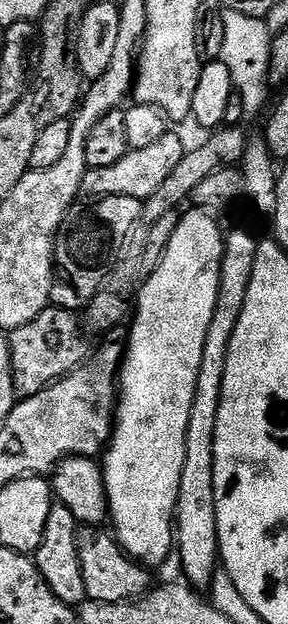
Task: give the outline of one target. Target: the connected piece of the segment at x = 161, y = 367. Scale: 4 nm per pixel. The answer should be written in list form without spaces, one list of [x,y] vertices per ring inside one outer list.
[[[194,207],[188,208],[188,213],[185,212],[180,216],[179,222],[177,223],[177,231],[173,231],[173,239],[169,239],[169,247],[165,251],[163,256],[163,262],[157,267],[157,271],[153,271],[153,275],[149,275],[140,284],[138,294],[135,298],[135,304],[133,306],[133,316],[130,318],[129,326],[131,325],[131,334],[126,334],[125,337],[125,352],[123,354],[123,368],[119,371],[119,396],[117,398],[117,408],[115,410],[115,432],[111,435],[111,444],[107,446],[105,452],[101,457],[101,464],[103,467],[103,474],[105,475],[105,487],[107,488],[107,507],[109,510],[109,521],[110,524],[115,524],[115,529],[113,528],[113,536],[116,541],[118,541],[119,546],[121,546],[125,552],[127,552],[130,557],[134,557],[136,561],[140,564],[154,567],[154,565],[159,565],[167,556],[172,556],[173,546],[175,544],[175,508],[177,507],[177,491],[181,487],[181,467],[185,467],[185,431],[189,427],[189,410],[193,407],[193,391],[197,387],[197,371],[201,367],[201,351],[205,351],[205,331],[209,331],[209,319],[213,319],[213,307],[217,307],[217,287],[219,286],[219,272],[221,271],[221,259],[223,258],[223,242],[225,240],[224,230],[219,230],[220,222],[216,220],[212,214],[205,213],[201,209],[196,209]]]

